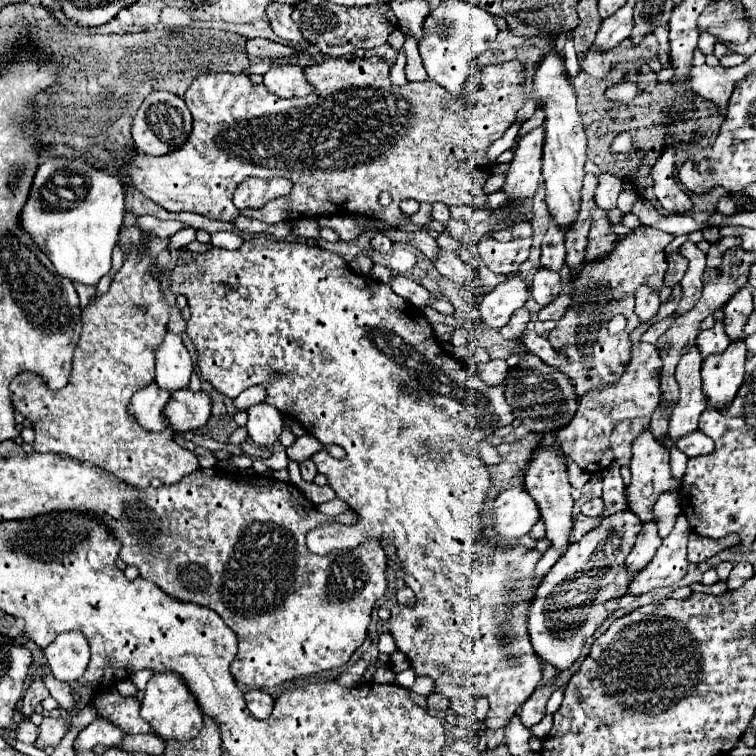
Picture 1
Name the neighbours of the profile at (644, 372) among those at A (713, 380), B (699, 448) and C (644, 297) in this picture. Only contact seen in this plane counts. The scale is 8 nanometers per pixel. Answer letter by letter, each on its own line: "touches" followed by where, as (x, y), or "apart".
A: apart
B: apart
C: apart

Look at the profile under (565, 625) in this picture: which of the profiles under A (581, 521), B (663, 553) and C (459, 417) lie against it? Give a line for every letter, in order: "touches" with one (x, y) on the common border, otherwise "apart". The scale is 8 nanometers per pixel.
A: touches (588, 531)
B: touches (629, 584)
C: touches (526, 627)

